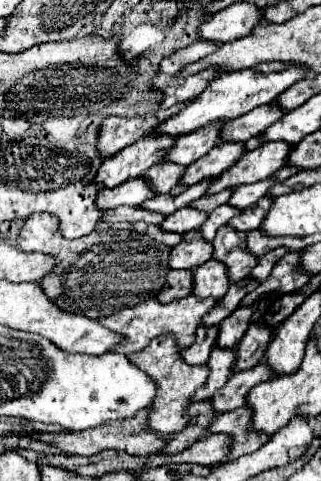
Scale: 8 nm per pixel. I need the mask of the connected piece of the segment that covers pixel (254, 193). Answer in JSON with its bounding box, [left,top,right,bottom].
[229,176,275,210]

